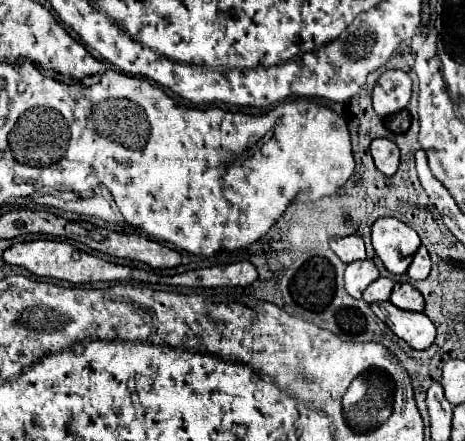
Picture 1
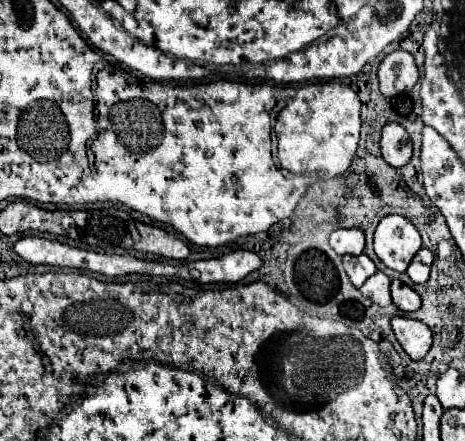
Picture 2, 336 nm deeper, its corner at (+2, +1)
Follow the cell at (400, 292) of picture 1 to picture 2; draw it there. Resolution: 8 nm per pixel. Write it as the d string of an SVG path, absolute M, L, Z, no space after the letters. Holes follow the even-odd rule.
M399 280L391 282L391 298L393 298L395 306L403 312L413 312L421 306L419 294L413 288L409 288L407 284L401 284Z

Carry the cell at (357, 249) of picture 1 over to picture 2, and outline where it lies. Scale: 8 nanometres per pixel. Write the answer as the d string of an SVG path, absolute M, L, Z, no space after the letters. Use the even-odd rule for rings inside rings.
M351 228L351 230L335 230L329 238L331 248L337 254L361 254L365 248L365 236L363 230Z

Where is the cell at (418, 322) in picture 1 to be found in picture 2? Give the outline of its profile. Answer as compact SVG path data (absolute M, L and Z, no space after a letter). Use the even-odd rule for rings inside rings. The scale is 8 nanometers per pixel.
M395 316L391 318L391 326L395 332L395 338L403 346L403 350L411 356L411 360L421 360L429 352L431 330L427 324L405 316Z

